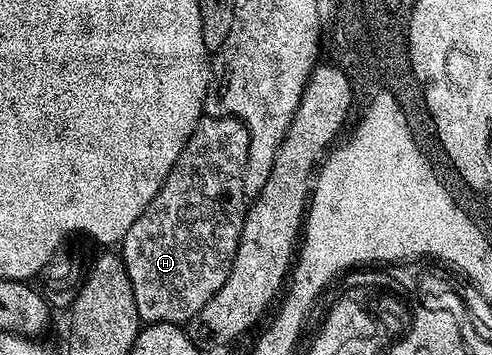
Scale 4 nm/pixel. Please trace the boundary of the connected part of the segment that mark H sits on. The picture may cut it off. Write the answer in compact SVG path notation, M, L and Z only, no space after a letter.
M205 116L195 126L171 174L159 186L159 194L151 198L147 210L135 218L131 230L119 242L119 255L135 294L135 310L139 310L139 318L145 324L188 324L189 319L211 302L219 286L227 282L247 211L243 174L248 149L249 132L243 122L234 116Z

